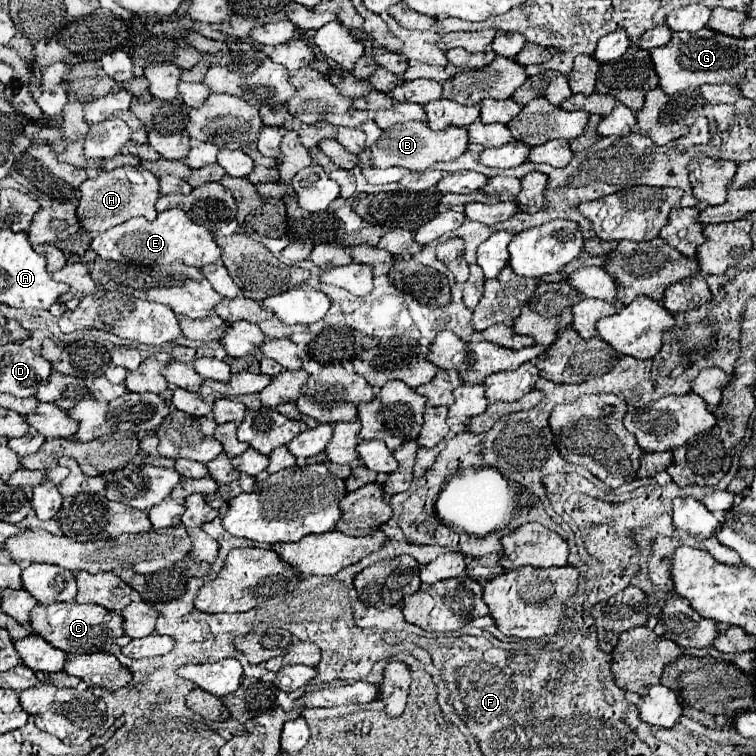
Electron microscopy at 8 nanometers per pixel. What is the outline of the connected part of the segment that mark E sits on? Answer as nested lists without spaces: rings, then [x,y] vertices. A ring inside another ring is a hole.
[[[170,208],[158,214],[154,222],[148,222],[144,218],[132,218],[96,236],[90,248],[104,260],[118,262],[118,264],[142,264],[142,266],[174,264],[180,260],[188,266],[204,268],[216,262],[222,254],[222,248],[218,246],[216,236],[208,228],[192,222],[182,208]]]

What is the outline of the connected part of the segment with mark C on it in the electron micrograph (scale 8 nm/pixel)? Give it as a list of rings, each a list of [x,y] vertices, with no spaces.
[[[56,602],[50,606],[38,606],[32,610],[30,626],[34,632],[42,634],[50,644],[70,654],[92,654],[102,652],[112,646],[112,642],[124,636],[124,618],[120,612],[108,610],[98,604],[78,604],[78,602]]]

